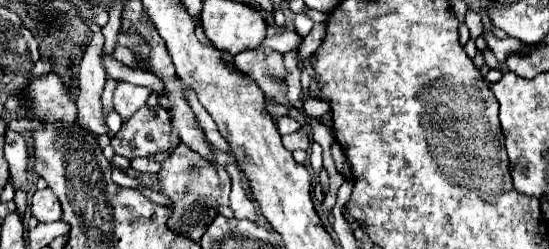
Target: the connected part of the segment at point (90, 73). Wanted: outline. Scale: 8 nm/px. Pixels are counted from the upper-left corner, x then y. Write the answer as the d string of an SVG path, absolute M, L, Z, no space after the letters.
M94 28L94 38L84 52L80 72L78 72L80 92L76 98L76 106L78 106L76 122L80 128L88 128L88 132L92 134L108 132L108 126L104 124L104 118L102 118L102 104L100 104L100 94L106 82L106 70L100 62L102 46L104 46L104 36L98 28Z

